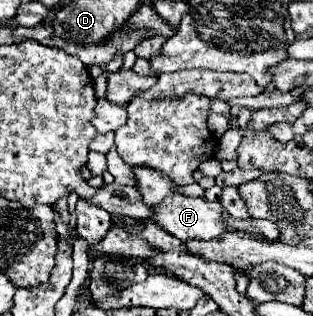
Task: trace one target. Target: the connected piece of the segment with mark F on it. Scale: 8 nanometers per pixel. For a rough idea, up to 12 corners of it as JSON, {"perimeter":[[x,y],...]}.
{"perimeter":[[186,195],[152,207],[180,241],[220,239],[228,227],[220,201]]}

